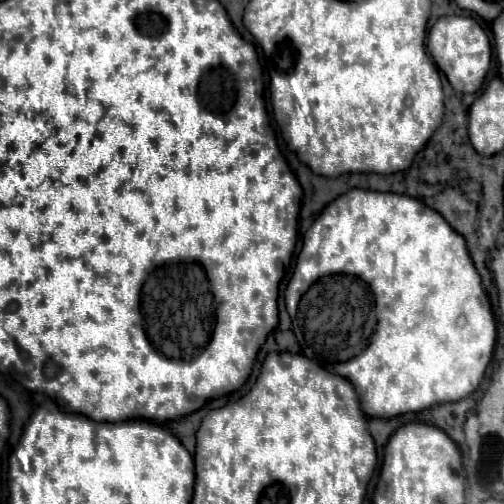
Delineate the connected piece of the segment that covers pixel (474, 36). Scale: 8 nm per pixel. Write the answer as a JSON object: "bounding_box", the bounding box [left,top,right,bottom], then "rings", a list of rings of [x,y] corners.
{"bounding_box":[426,16,492,92],"rings":[[[444,16],[438,18],[438,22],[432,26],[428,34],[426,48],[430,56],[434,58],[436,66],[446,74],[448,82],[452,84],[454,90],[458,92],[476,92],[484,76],[490,68],[490,58],[492,58],[492,48],[486,32],[480,28],[480,24],[474,18],[468,16]]]}

